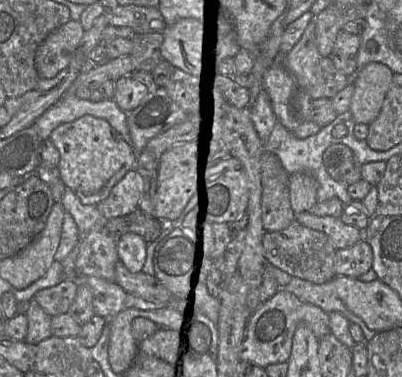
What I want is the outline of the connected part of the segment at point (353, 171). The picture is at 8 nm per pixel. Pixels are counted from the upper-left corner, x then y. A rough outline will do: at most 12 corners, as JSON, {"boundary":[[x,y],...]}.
{"boundary":[[334,143],[325,150],[328,174],[350,185],[362,179],[362,164],[352,149]]}

